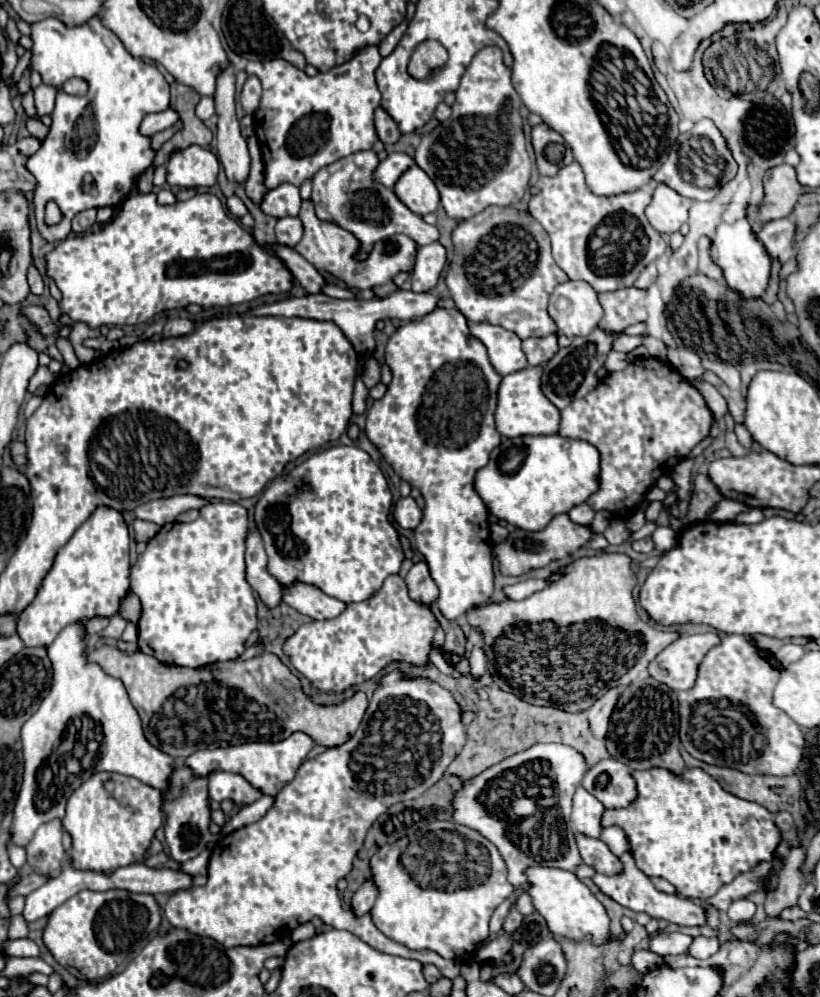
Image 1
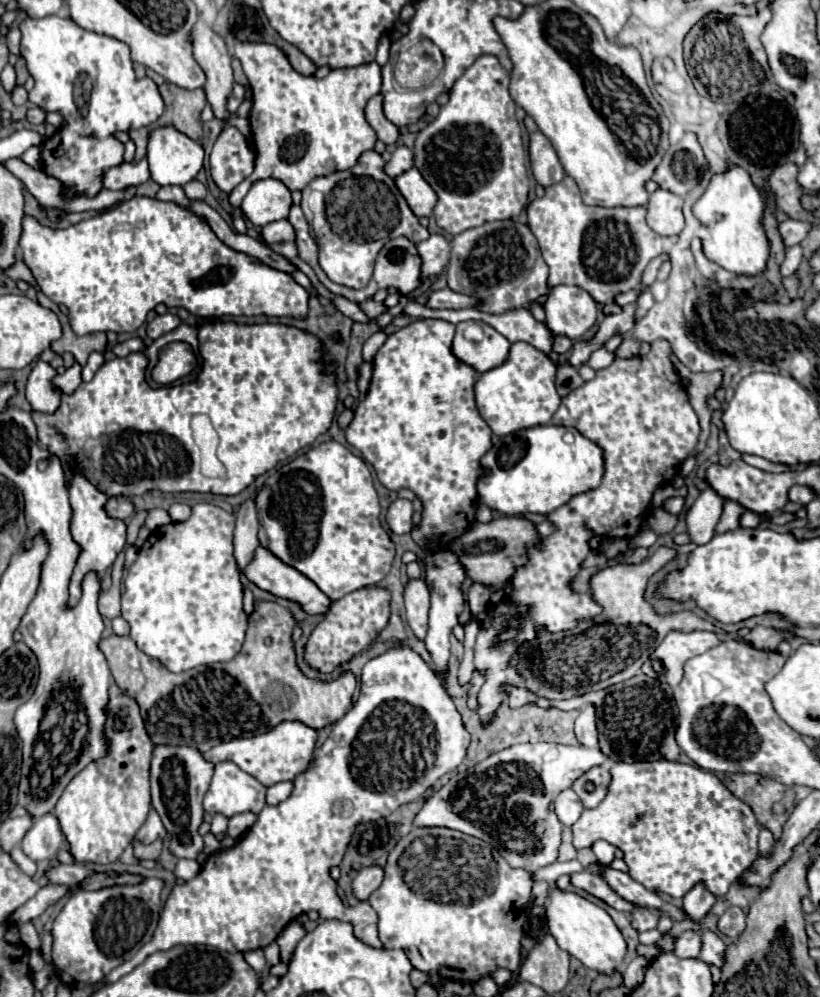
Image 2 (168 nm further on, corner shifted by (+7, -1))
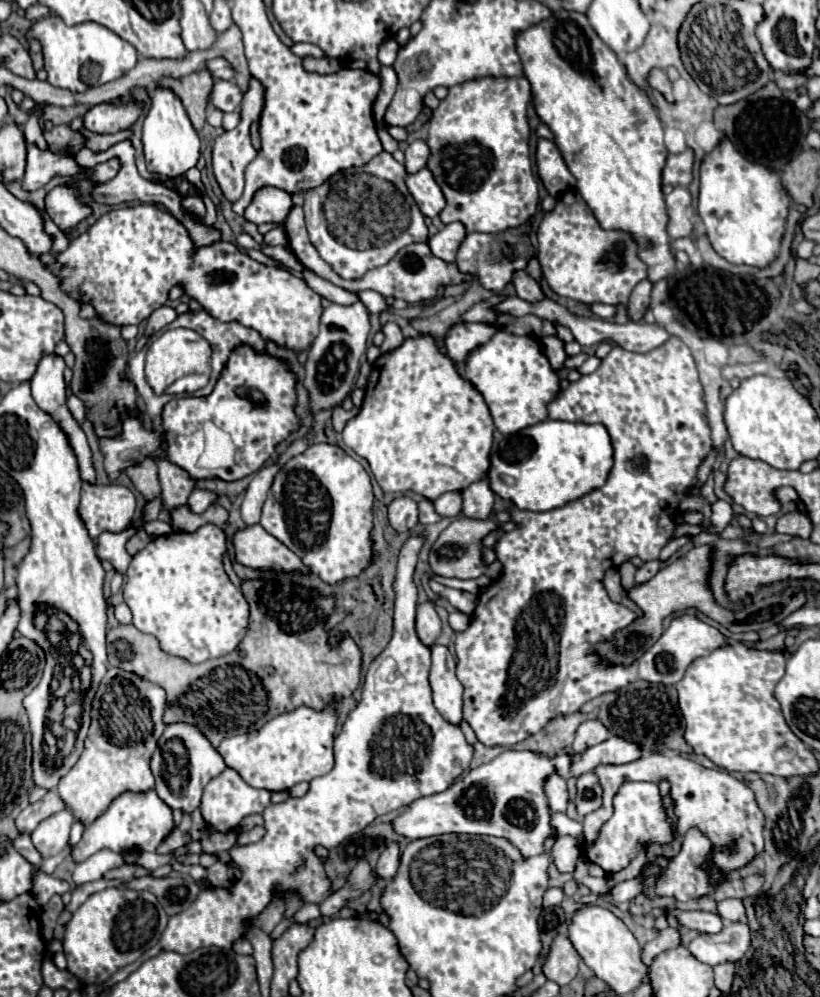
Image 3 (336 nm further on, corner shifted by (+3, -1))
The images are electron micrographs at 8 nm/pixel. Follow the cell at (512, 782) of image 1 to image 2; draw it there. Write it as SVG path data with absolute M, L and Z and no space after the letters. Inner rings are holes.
M516 744L506 750L500 750L480 764L472 766L466 772L452 776L434 796L426 800L422 810L418 812L414 824L416 826L444 826L464 834L472 834L490 842L500 854L504 854L506 862L512 868L522 868L534 872L542 866L556 862L558 848L562 844L562 822L556 818L550 808L556 794L570 788L576 778L580 778L592 766L604 764L606 756L598 748L586 746L564 746L564 744Z

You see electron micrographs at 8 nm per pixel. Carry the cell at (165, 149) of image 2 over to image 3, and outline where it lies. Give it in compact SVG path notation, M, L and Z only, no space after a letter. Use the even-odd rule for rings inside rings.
M154 86L148 90L148 110L142 122L142 144L144 144L144 158L146 168L158 176L182 176L188 168L196 166L200 156L200 138L190 124L190 118L180 102L180 98L162 86Z

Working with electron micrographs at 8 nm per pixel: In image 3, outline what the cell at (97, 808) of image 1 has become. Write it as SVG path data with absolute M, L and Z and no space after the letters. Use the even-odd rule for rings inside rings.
M114 666L108 668L106 676L100 680L96 698L92 700L92 724L84 740L84 750L78 762L56 786L76 820L90 824L122 792L146 792L154 788L150 758L166 726L162 720L164 710L166 694L160 686L140 678L138 674Z

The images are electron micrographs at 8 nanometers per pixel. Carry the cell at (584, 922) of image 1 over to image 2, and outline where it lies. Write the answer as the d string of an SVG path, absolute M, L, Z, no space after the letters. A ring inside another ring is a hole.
M552 884L548 890L548 902L544 910L550 934L556 938L556 944L570 956L578 958L584 966L598 970L602 974L612 974L622 968L626 942L606 910L602 910L600 906L582 898L576 892L560 890L556 884Z

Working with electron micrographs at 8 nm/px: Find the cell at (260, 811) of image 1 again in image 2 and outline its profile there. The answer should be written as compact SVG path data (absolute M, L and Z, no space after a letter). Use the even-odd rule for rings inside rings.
M280 782L280 784L270 786L268 792L266 792L266 802L268 802L268 806L280 804L282 800L286 800L286 798L290 796L290 792L292 792L292 782Z

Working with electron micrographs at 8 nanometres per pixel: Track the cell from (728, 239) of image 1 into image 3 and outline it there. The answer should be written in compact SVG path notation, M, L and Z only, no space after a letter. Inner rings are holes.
M728 138L704 156L700 166L700 196L698 196L698 214L706 226L706 236L712 248L732 264L748 264L756 268L766 268L772 264L780 252L780 242L786 232L790 198L780 182L780 174L768 166L748 162Z

